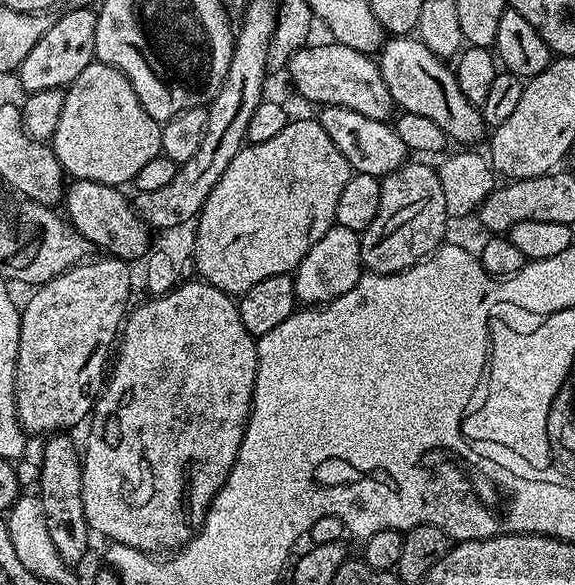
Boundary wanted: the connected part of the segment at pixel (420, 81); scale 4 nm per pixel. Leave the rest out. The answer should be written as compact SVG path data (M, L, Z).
M393 36L386 41L379 51L376 64L381 70L383 84L387 84L387 92L391 92L394 107L404 113L415 116L427 116L443 128L443 132L453 141L461 144L477 144L481 133L487 130L480 109L463 96L457 83L457 75L447 67L446 59L435 56L427 44L423 44L416 36Z

